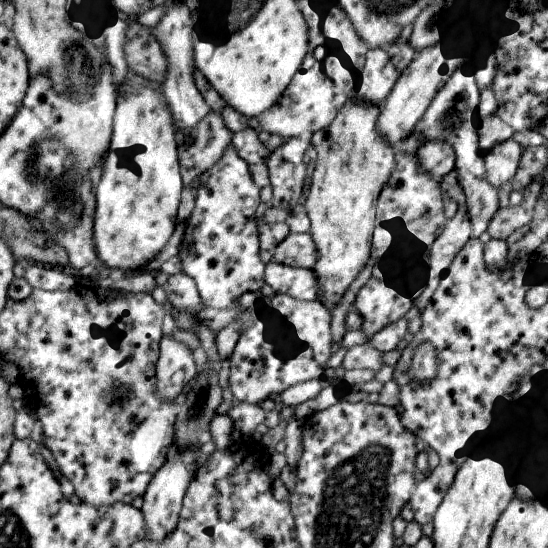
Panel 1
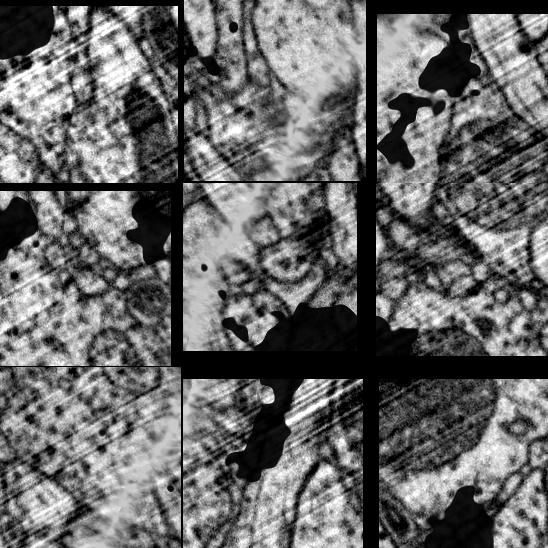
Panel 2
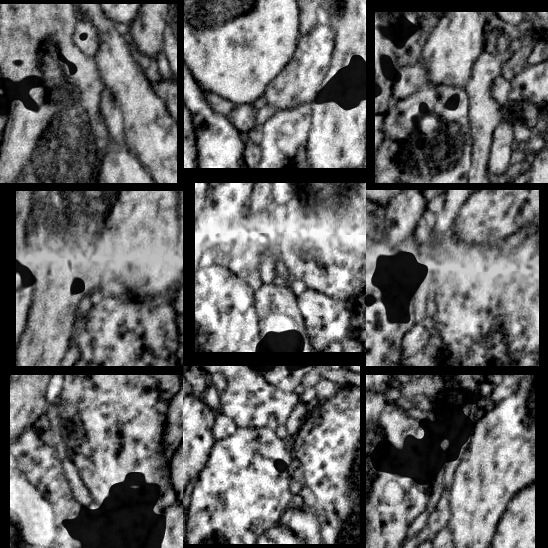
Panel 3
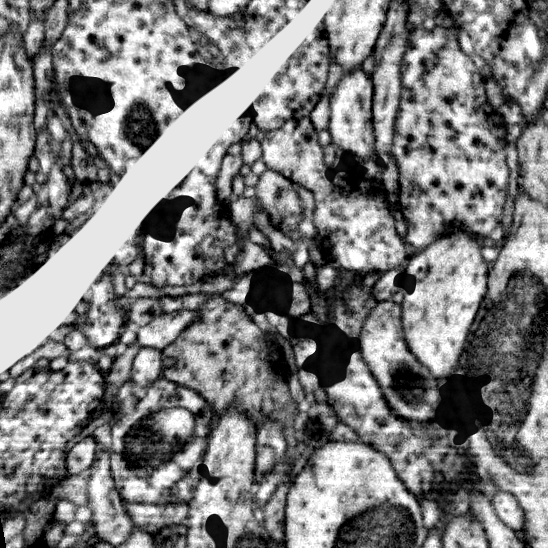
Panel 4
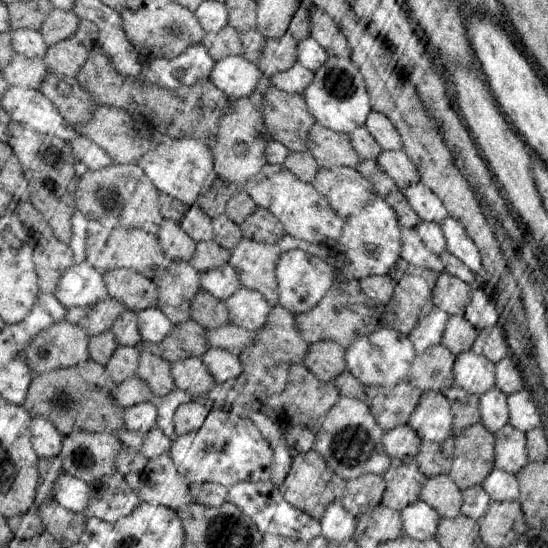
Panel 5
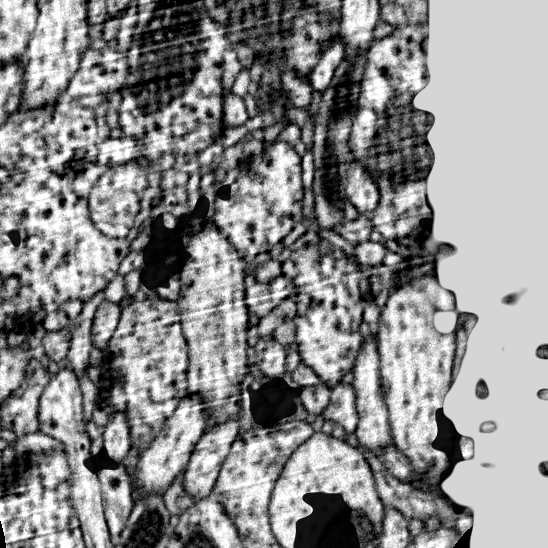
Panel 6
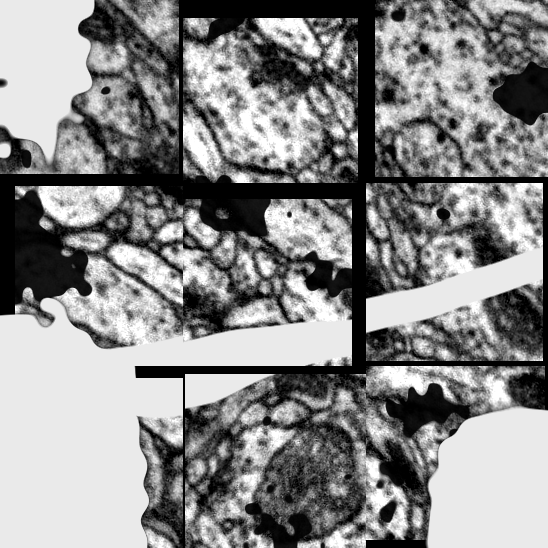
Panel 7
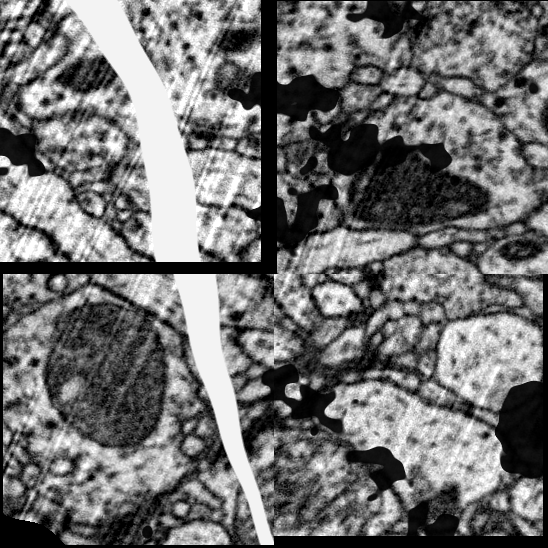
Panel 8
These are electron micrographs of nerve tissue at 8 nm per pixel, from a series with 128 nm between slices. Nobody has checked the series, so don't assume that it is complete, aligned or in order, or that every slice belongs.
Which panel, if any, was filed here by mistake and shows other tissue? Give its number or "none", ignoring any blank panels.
5

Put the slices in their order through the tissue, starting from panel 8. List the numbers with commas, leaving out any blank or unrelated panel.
8, 2, 7, 6, 1, 3, 4

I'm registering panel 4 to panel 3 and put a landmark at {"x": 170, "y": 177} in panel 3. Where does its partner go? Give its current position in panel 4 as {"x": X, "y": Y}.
{"x": 389, "y": 376}

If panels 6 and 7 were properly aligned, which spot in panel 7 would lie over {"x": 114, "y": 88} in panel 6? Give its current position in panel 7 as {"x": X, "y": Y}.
{"x": 509, "y": 224}

